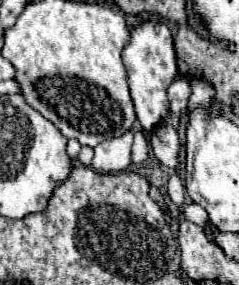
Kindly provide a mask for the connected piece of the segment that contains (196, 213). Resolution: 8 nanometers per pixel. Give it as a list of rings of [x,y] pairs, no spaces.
[[[188,204],[188,206],[182,206],[182,212],[184,212],[184,216],[190,220],[190,222],[194,222],[194,224],[198,224],[198,226],[204,226],[206,224],[206,212],[198,206],[198,204]]]

